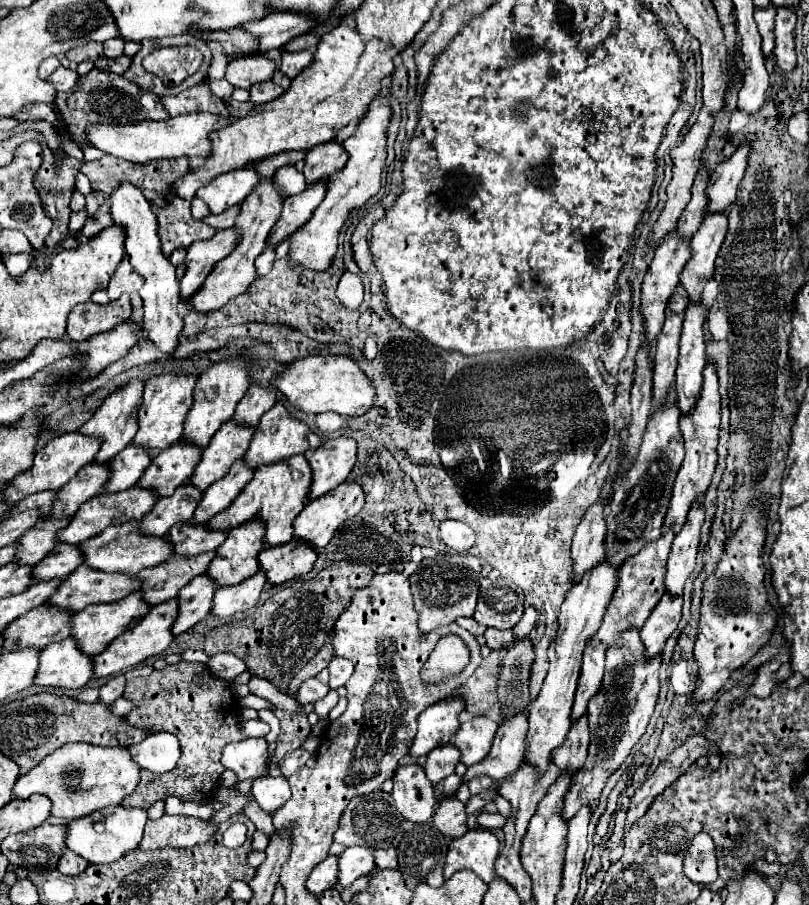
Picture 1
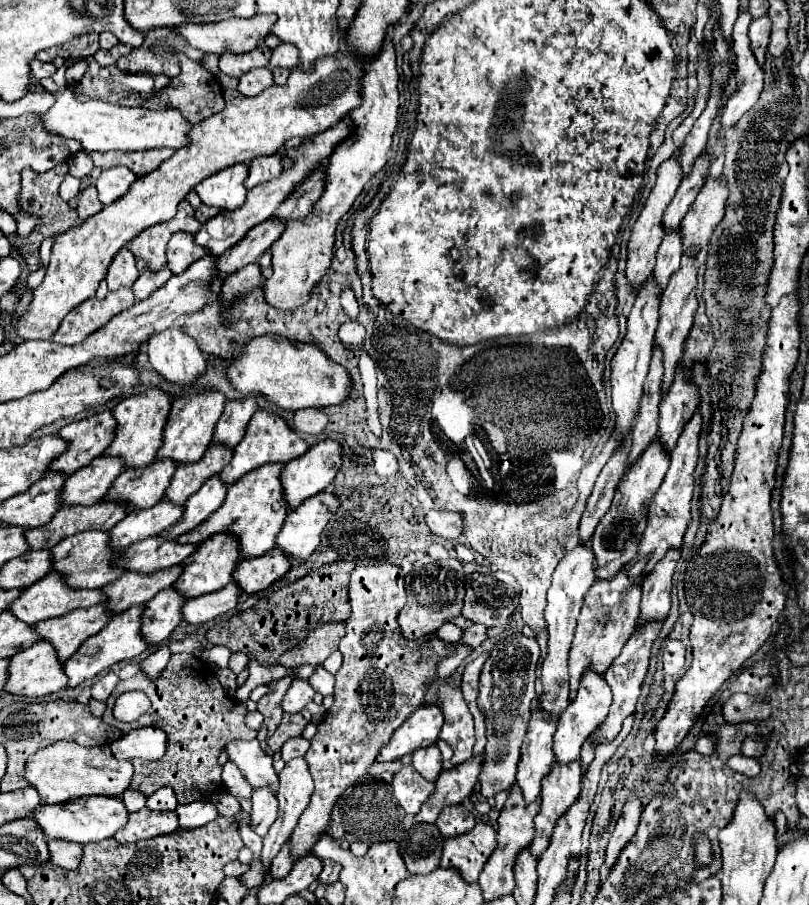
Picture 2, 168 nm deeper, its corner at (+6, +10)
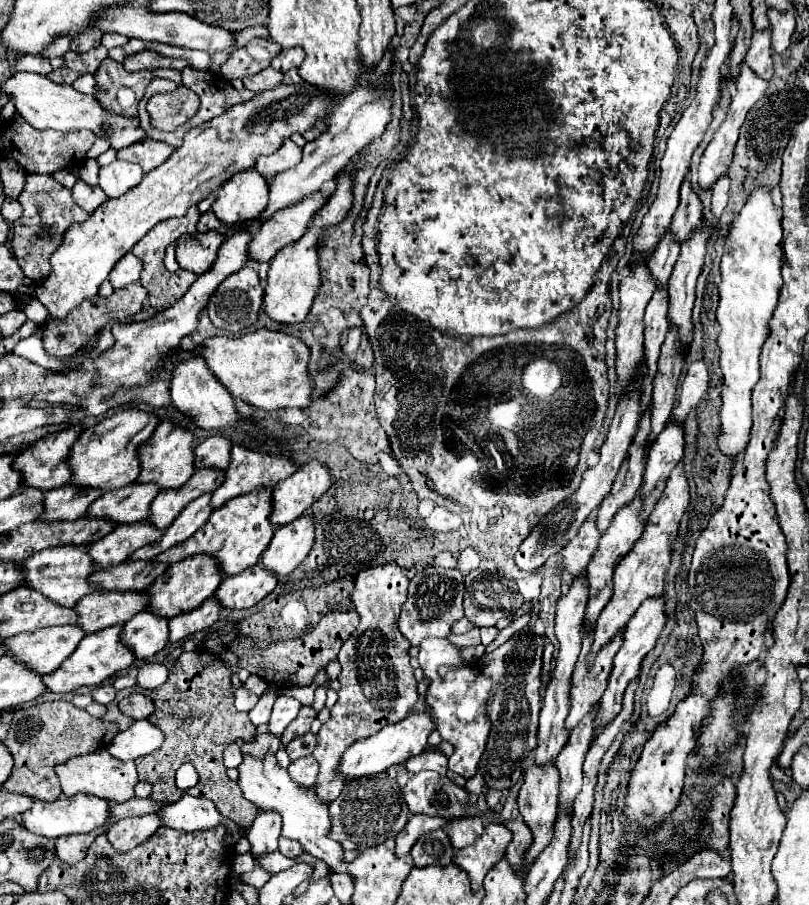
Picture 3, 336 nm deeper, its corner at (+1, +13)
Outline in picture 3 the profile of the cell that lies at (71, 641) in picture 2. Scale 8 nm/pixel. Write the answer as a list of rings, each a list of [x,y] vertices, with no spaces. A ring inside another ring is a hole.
[[[55,626],[47,630],[37,630],[33,634],[17,634],[15,638],[5,638],[7,656],[17,658],[19,664],[27,666],[31,672],[45,676],[61,666],[61,662],[71,656],[83,638],[79,626]]]

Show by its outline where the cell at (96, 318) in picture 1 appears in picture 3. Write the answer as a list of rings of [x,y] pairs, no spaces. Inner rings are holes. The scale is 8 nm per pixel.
[[[131,284],[127,288],[115,290],[109,298],[87,298],[87,302],[81,302],[75,310],[71,310],[71,314],[67,314],[67,318],[55,318],[55,322],[47,322],[41,326],[41,340],[43,340],[43,348],[47,350],[47,354],[57,356],[57,358],[67,358],[71,354],[75,354],[91,336],[95,336],[107,322],[111,320],[119,320],[123,324],[131,324],[133,316],[139,314],[143,310],[143,302],[147,298],[147,290],[141,284]]]

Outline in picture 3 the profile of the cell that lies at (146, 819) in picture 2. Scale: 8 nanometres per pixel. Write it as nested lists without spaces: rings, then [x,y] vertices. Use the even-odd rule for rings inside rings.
[[[147,814],[141,818],[123,818],[109,828],[107,840],[115,846],[115,850],[127,852],[143,844],[151,834],[157,832],[157,828],[159,828],[157,814]]]

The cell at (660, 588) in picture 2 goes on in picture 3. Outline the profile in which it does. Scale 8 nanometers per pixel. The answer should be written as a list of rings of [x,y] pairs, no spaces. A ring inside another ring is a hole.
[[[661,596],[661,598],[647,598],[639,606],[639,610],[631,618],[631,622],[627,624],[627,628],[623,632],[623,646],[615,656],[613,670],[611,670],[611,676],[609,676],[609,684],[607,684],[607,690],[603,692],[603,698],[601,698],[601,704],[599,704],[599,718],[595,718],[593,738],[599,734],[599,730],[603,730],[603,726],[607,726],[607,722],[611,722],[611,718],[615,718],[619,714],[623,692],[629,686],[629,682],[639,676],[641,660],[645,658],[645,654],[649,650],[653,650],[653,646],[655,646],[655,642],[657,642],[657,638],[659,638],[659,634],[665,626],[665,620],[667,620],[667,616],[665,616],[665,596]]]

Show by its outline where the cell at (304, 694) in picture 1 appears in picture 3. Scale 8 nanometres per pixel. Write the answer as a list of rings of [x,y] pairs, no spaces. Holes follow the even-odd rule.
[[[279,696],[275,706],[273,706],[273,714],[269,720],[269,734],[273,736],[281,736],[283,730],[287,728],[287,724],[291,724],[299,712],[301,704],[295,698],[289,696]]]

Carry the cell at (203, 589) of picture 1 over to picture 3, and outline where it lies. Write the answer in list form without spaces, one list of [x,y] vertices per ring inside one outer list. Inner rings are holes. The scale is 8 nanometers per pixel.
[[[147,610],[135,614],[127,626],[123,626],[121,642],[135,654],[137,660],[151,658],[161,652],[169,640],[169,620],[163,620],[155,614],[147,614]]]

